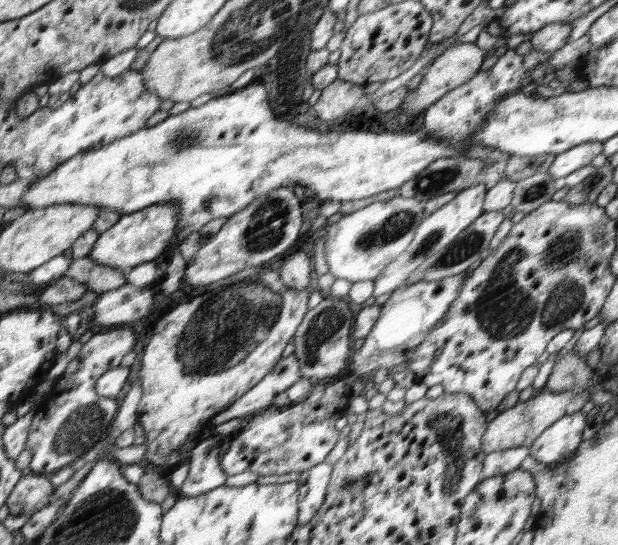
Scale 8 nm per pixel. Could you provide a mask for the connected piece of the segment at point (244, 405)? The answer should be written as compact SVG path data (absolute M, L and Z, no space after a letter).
M293 353L281 359L268 375L264 376L252 389L248 389L231 407L224 408L224 411L216 415L215 419L212 419L212 426L252 414L258 409L265 409L266 405L269 407L278 394L286 391L300 378L302 374L300 374L298 358Z

